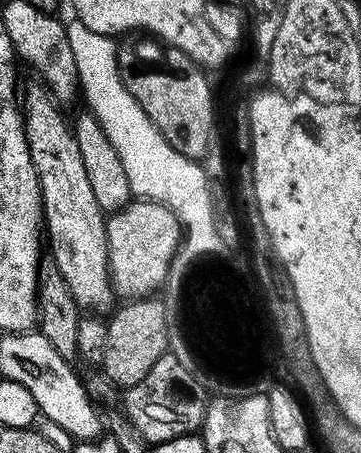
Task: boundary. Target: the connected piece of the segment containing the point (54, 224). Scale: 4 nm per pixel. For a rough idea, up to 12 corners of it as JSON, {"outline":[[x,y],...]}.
{"outline":[[43,84],[22,112],[50,261],[104,311],[106,214],[72,125]]}

